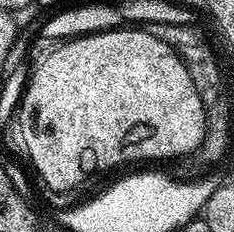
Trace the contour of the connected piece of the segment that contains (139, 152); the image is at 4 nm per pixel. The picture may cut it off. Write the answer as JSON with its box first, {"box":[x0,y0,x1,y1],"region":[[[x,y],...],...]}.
{"box":[20,25,205,191],"region":[[[127,25],[124,27],[117,28],[112,31],[98,31],[95,35],[79,35],[76,39],[67,39],[59,42],[58,47],[55,51],[50,51],[42,60],[38,63],[38,68],[30,75],[30,84],[26,87],[26,96],[22,99],[22,124],[20,124],[20,130],[22,135],[25,137],[28,147],[24,152],[25,158],[30,158],[32,162],[38,163],[38,175],[51,187],[54,191],[70,191],[77,183],[82,183],[86,178],[89,177],[90,171],[106,171],[109,167],[118,167],[121,163],[138,163],[141,159],[178,159],[181,160],[183,157],[187,157],[193,151],[197,150],[201,145],[201,139],[205,135],[205,109],[201,103],[200,94],[196,93],[196,88],[192,85],[192,77],[188,75],[188,69],[185,68],[185,63],[181,56],[177,54],[172,48],[157,40],[156,37],[152,37],[151,33],[148,33],[144,29],[135,29],[133,26]]]}

